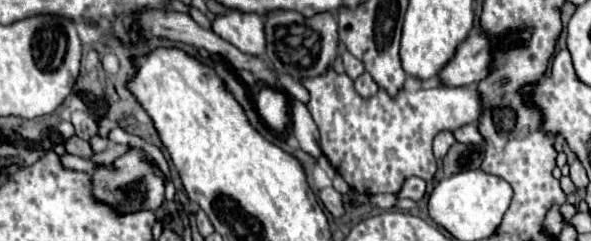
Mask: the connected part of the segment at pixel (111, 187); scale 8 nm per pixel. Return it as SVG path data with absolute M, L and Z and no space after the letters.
M131 147L125 155L117 157L109 167L97 167L91 173L91 193L95 201L109 205L119 215L137 211L157 211L165 201L165 177L159 165L139 147Z

